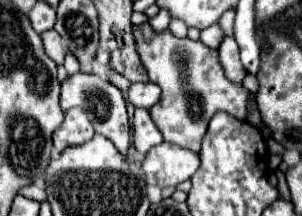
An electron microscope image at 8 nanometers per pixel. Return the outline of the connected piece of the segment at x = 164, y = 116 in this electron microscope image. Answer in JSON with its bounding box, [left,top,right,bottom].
[133,23,251,151]

